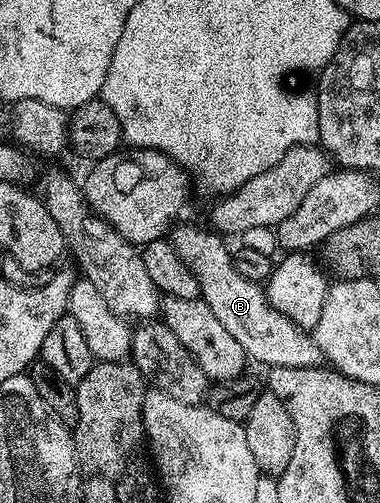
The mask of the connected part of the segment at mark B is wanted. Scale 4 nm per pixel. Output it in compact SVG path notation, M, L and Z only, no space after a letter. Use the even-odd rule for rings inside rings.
M180 222L172 226L169 232L169 242L189 265L193 277L197 277L197 285L202 299L229 334L237 340L237 345L247 354L248 360L264 363L264 368L273 367L318 367L324 362L323 350L319 348L314 338L308 332L289 321L285 313L271 306L267 300L266 290L260 284L249 281L237 273L232 248L227 248L222 234L214 230L206 231L203 227L194 227L191 223Z

